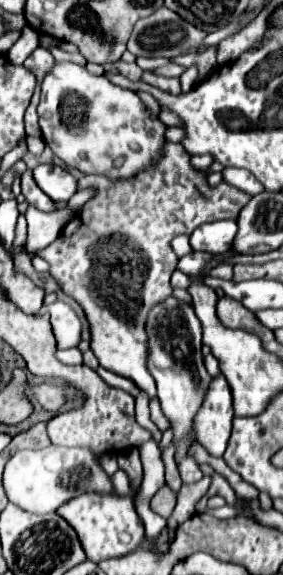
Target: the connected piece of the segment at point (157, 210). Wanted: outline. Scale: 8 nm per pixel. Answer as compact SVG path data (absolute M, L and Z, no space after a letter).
M166 142L162 148L162 158L146 172L138 172L130 178L110 180L108 176L84 176L78 180L80 188L94 186L96 196L84 204L82 212L60 232L58 240L38 252L48 264L50 274L58 280L62 290L76 298L90 322L92 332L92 352L96 354L102 368L132 380L140 390L148 394L148 398L156 398L156 382L148 370L150 350L148 350L148 334L146 334L146 316L150 310L172 296L170 276L178 264L174 250L170 248L170 240L178 234L192 234L200 224L232 218L236 220L240 210L250 200L250 194L240 192L234 186L220 182L216 188L206 184L206 176L194 168L190 168L186 150L182 144Z

